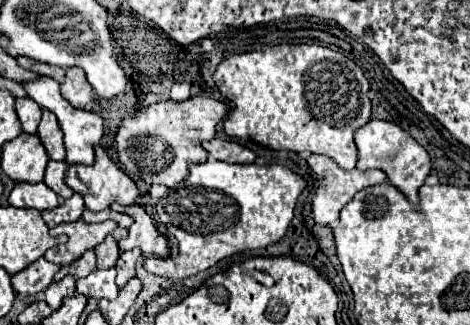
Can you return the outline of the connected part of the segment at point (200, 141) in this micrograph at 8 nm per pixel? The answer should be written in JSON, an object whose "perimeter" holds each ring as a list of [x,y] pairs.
{"perimeter":[[[193,96],[177,104],[171,100],[151,104],[135,112],[133,116],[127,116],[123,124],[119,126],[119,132],[115,136],[119,162],[125,166],[127,172],[141,176],[147,184],[163,184],[169,188],[179,186],[179,182],[187,178],[189,164],[205,162],[207,152],[215,160],[235,162],[235,164],[253,164],[257,156],[249,148],[233,140],[215,138],[215,128],[227,116],[227,112],[229,112],[227,104],[213,98],[205,98],[205,96]]]}

